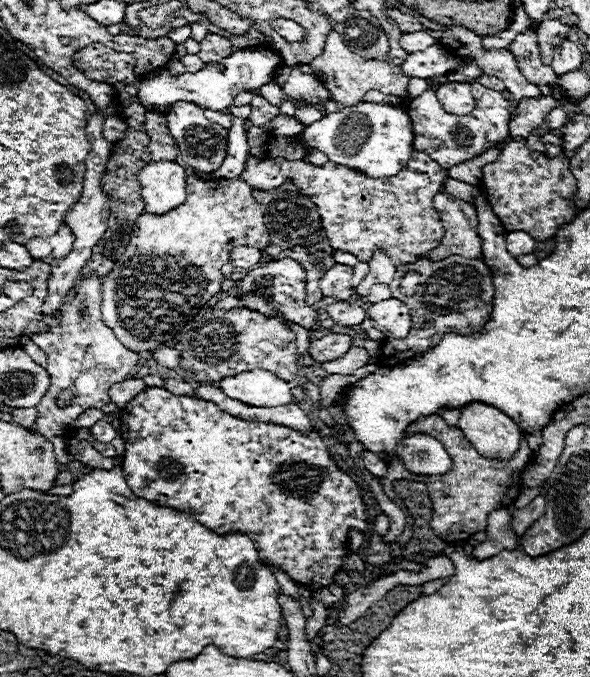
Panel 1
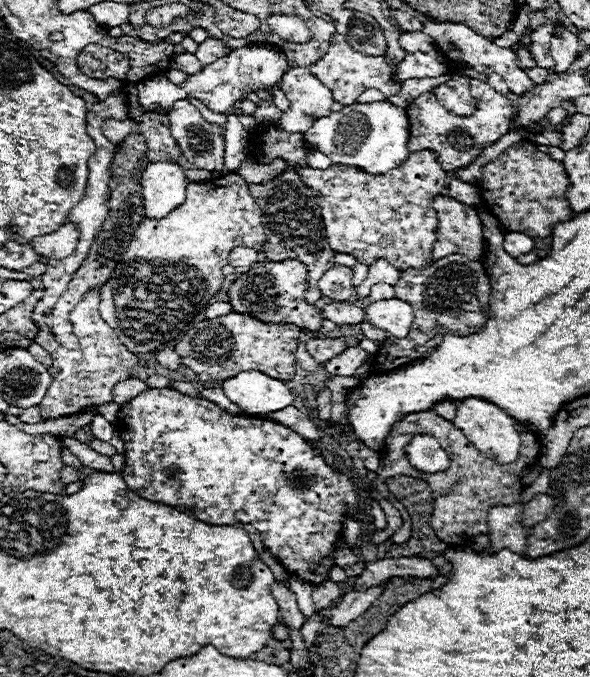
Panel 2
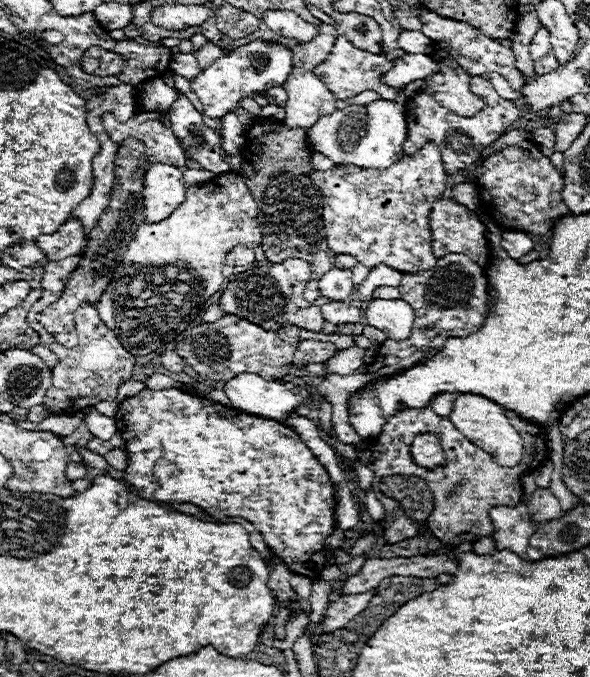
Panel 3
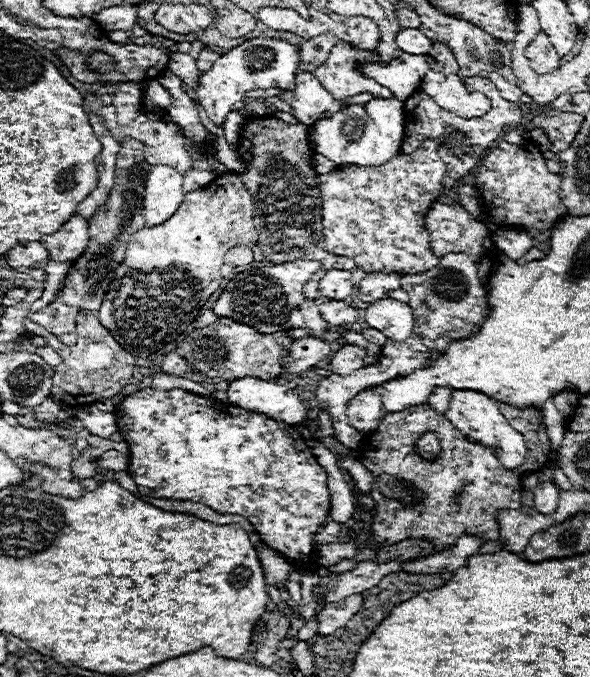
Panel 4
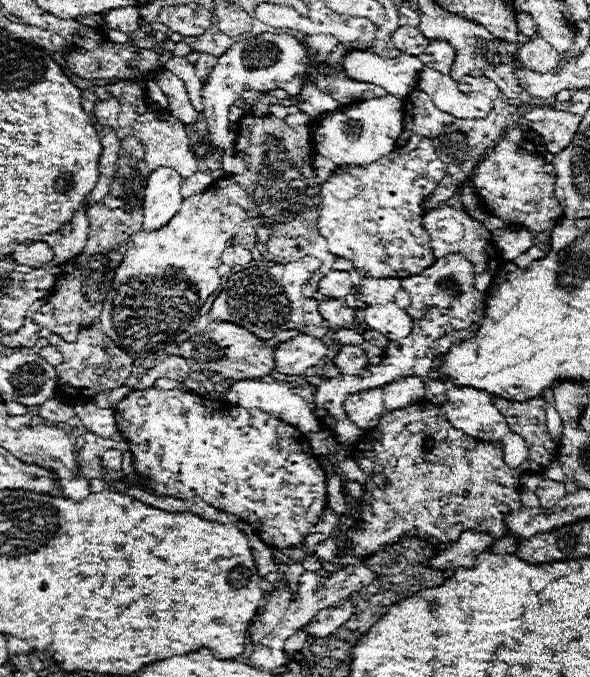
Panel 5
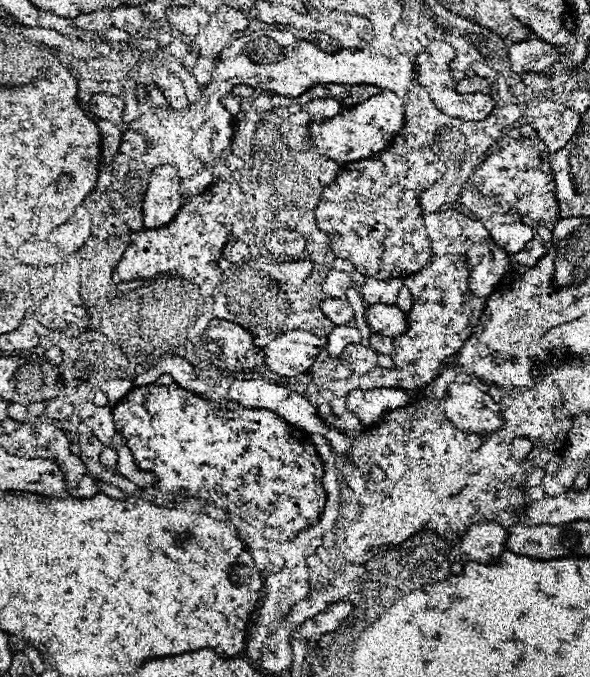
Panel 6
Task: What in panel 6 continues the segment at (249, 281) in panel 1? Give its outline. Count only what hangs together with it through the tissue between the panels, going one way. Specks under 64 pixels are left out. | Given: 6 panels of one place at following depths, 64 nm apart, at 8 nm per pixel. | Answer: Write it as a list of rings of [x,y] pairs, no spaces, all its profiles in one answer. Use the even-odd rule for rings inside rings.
[[[250,260],[232,272],[224,282],[222,290],[212,302],[212,318],[234,322],[254,334],[254,338],[268,338],[270,330],[308,330],[318,338],[326,338],[334,324],[320,312],[320,300],[302,292],[302,284],[310,276],[312,262],[280,262],[280,264],[260,264]]]

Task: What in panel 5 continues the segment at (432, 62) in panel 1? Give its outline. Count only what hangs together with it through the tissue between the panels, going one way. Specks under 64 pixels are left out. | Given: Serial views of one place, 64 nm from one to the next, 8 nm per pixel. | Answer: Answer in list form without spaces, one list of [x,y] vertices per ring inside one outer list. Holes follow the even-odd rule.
[[[352,50],[342,56],[340,70],[352,80],[376,84],[388,94],[404,98],[417,87],[422,62],[418,56],[406,52],[396,58],[384,58],[370,50]]]

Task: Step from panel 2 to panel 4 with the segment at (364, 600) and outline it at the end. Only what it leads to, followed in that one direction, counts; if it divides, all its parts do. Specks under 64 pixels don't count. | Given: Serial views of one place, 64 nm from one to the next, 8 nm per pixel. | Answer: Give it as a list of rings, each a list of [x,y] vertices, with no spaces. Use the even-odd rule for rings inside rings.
[[[348,596],[340,602],[334,604],[326,604],[320,612],[318,612],[318,634],[320,636],[330,636],[332,632],[336,632],[338,628],[346,626],[346,622],[360,610],[362,606],[362,596]]]

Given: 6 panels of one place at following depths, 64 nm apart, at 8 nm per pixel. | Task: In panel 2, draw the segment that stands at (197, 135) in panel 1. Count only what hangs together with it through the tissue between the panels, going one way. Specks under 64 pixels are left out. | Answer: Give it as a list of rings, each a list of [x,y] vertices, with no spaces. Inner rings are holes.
[[[188,100],[174,102],[168,118],[170,132],[178,140],[178,146],[182,146],[186,160],[194,162],[200,170],[224,170],[222,126],[206,122]]]

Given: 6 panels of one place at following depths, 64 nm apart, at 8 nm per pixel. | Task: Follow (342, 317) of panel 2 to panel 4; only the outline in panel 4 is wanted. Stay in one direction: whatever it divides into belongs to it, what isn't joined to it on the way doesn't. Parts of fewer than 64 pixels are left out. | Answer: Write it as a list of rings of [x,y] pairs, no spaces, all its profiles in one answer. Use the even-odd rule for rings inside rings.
[[[324,302],[318,306],[320,308],[320,314],[322,318],[332,324],[332,326],[346,326],[346,324],[354,324],[356,318],[358,318],[358,312],[356,308],[348,306],[346,302]]]

